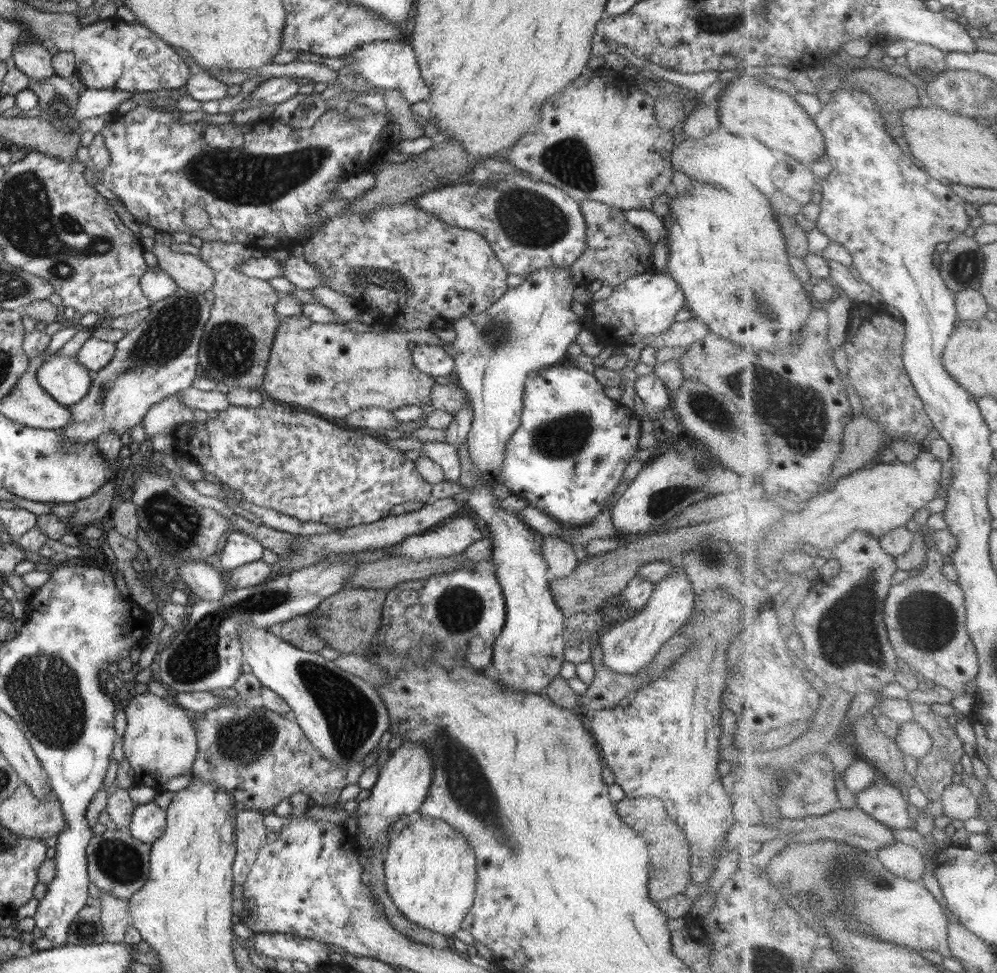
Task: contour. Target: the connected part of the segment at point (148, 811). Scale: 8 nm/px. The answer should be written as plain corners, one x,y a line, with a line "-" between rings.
140,804
133,810
128,832
146,844
152,844
167,827
166,811
159,804

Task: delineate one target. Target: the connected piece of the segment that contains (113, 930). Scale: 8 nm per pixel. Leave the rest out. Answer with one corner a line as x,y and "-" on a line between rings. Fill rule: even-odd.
100,892
99,898
100,901
95,901
95,905
100,908
100,923
105,942
124,943
126,930
132,924
130,913
128,913
130,902
116,899
116,897
102,892

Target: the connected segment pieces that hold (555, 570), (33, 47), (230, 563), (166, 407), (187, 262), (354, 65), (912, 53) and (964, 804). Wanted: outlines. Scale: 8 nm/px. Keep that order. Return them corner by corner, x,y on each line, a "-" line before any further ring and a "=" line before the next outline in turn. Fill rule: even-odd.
544,536
541,549
548,563
551,578
570,576
580,563
574,553
575,547
560,537
=
28,42
16,46
12,52
12,59
24,77
41,81
54,75
51,54
40,42
=
232,530
222,551
216,555
214,561
224,570
232,570
262,558
264,546
255,538
242,532
=
182,392
153,404
143,419
148,439
154,435
172,434
182,424
194,421
194,411
180,403
=
160,242
158,244
154,243
154,250
152,252
158,259
157,266
164,272
167,272
182,290
194,294
204,294
204,292
212,290
215,281
215,272
198,255
172,251
170,247
168,248
168,246
160,244
=
408,37
390,42
364,44
364,46
356,48
351,54
341,57
346,59
348,68
351,68
355,75
362,76
377,88
400,91
411,105
415,102
424,101
429,95
425,80
420,76
416,53
408,42
=
920,43
909,50
908,67
924,81
935,81
940,74
950,69
947,59
948,53
944,50
=
953,784
946,789
943,800
943,813
951,819
970,820
978,817
981,804
978,796
966,784

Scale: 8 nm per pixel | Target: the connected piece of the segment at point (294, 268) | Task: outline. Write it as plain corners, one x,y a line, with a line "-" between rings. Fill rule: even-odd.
292,254
286,260
279,260
279,264
283,268
283,277
295,288
313,290
316,286
325,285
323,274
301,257
295,257

